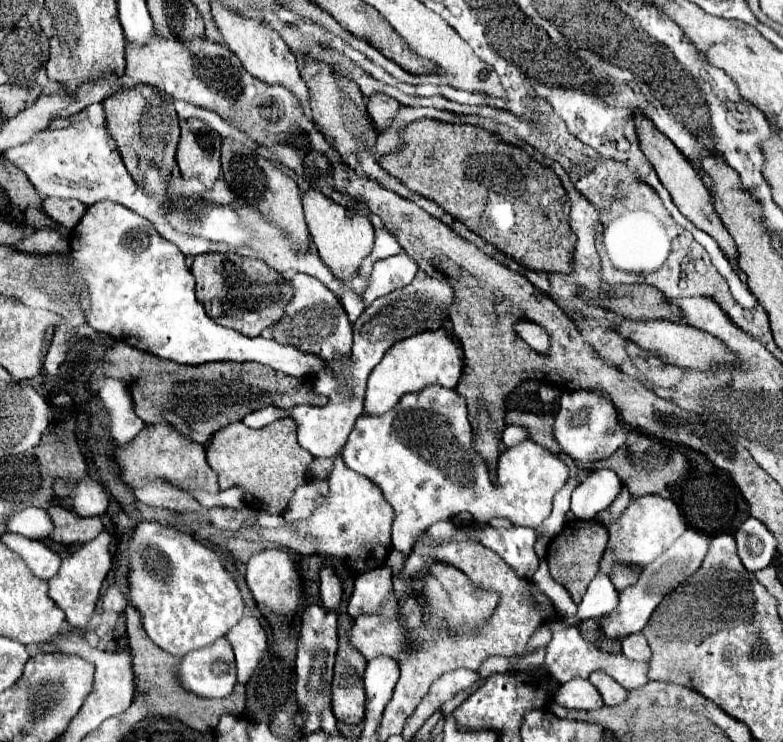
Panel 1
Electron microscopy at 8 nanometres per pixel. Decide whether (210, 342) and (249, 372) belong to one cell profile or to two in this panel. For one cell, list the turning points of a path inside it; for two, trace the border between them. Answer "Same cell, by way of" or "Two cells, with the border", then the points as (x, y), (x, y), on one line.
Two cells, with the border (176, 362), (182, 365), (201, 365), (205, 362), (218, 361), (231, 361), (234, 363), (256, 362), (273, 368), (278, 373), (289, 375)

